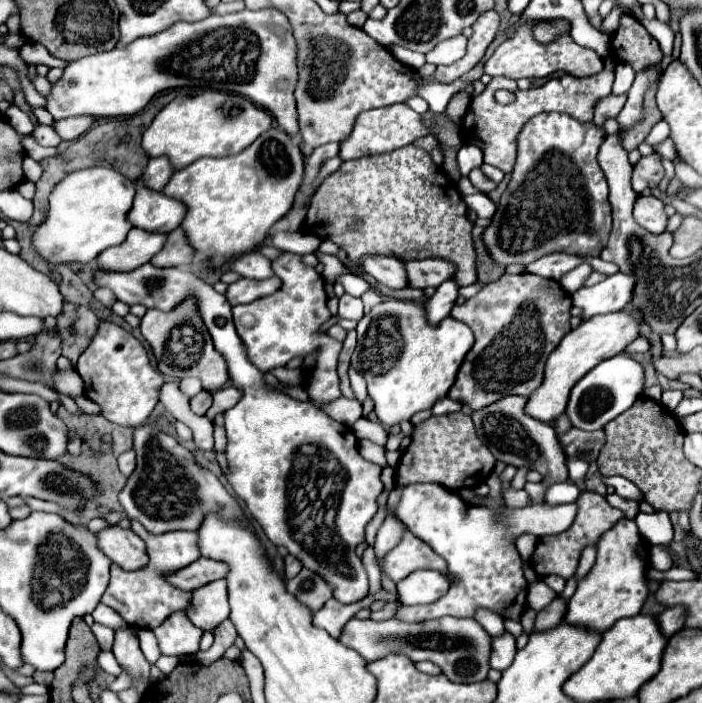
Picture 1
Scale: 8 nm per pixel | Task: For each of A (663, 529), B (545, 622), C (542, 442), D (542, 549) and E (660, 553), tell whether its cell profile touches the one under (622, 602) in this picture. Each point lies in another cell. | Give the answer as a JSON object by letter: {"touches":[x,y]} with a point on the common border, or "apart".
{"A":{"touches":[640,534]},"B":{"touches":[565,611]},"C":"apart","D":{"touches":[609,529]},"E":{"touches":[648,555]}}

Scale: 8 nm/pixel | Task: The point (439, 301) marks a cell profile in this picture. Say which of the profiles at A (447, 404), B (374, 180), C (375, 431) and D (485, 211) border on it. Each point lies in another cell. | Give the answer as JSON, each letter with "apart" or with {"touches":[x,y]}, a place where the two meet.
{"A":"apart","B":{"touches":[455,282]},"C":"apart","D":"apart"}

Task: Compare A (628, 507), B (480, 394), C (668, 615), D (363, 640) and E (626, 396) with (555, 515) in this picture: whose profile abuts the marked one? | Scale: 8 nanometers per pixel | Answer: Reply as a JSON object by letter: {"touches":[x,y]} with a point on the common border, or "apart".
{"A":"apart","B":"apart","C":"apart","D":{"touches":[432,618]},"E":"apart"}

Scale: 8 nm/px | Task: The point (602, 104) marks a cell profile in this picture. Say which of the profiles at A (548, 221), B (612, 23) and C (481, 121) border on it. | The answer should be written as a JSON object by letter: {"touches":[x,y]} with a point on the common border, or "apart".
{"A":{"touches":[596,126]},"B":"apart","C":{"touches":[596,102]}}

